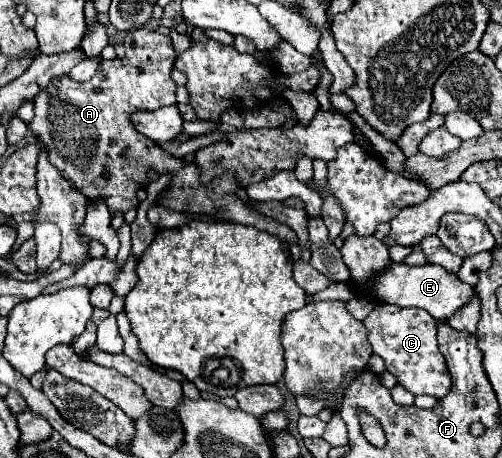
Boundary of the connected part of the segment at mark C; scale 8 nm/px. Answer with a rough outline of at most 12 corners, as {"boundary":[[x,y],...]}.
{"boundary":[[378,303],[368,341],[414,395],[452,381],[424,309]]}

